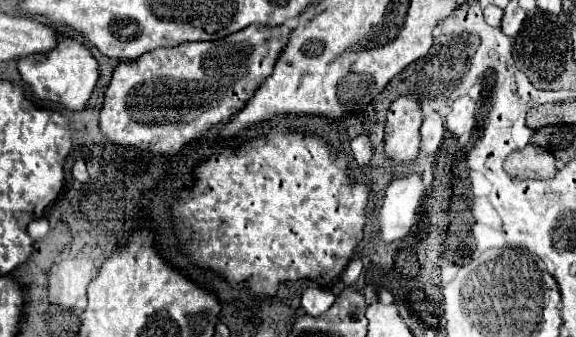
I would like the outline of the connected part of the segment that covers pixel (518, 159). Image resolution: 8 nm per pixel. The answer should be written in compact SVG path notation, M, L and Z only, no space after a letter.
M533 144L511 152L503 168L513 178L553 178L557 174L555 158L545 148Z

